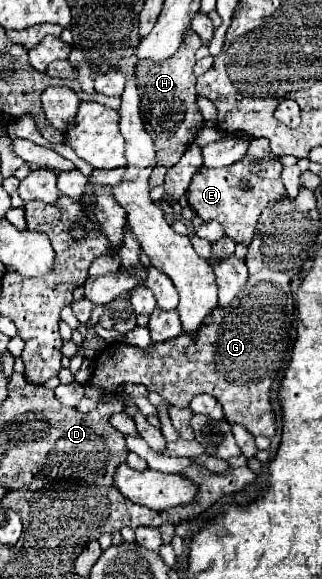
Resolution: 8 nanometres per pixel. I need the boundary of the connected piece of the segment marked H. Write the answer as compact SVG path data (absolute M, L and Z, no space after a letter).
M186 31L182 47L166 59L166 63L150 63L150 67L138 67L138 87L140 87L140 115L144 119L144 129L156 147L156 167L150 175L150 187L164 183L166 169L178 163L184 151L194 143L196 135L204 127L204 117L196 107L196 75L192 71L196 59L194 53L200 49L202 41L194 31Z

